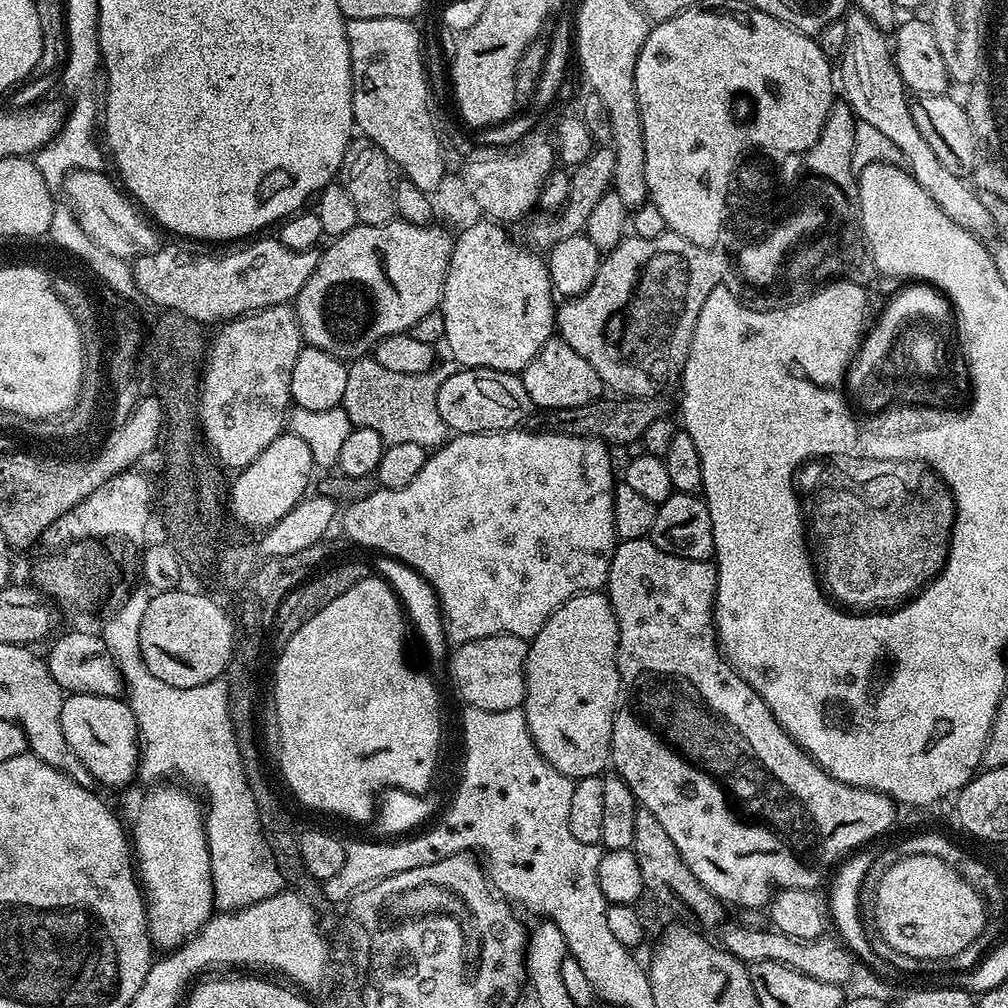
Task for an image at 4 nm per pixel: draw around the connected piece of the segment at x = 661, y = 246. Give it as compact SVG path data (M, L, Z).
M667 231L658 238L638 238L634 234L628 234L618 246L610 249L601 259L598 274L591 286L581 296L565 299L557 307L554 328L559 339L564 340L570 346L574 346L574 350L578 350L578 354L582 354L582 358L586 358L586 362L590 362L590 366L594 366L594 370L598 374L598 378L604 383L605 389L611 390L613 388L614 391L620 392L616 394L624 398L659 397L663 393L660 392L663 388L670 387L675 380L677 383L683 377L686 358L692 350L694 326L698 326L698 314L702 314L702 305L706 303L706 298L710 298L710 290L721 287L725 283L724 275L727 272L728 264L724 261L724 256L720 250L694 246L694 242L686 242L686 238L682 238L677 232Z

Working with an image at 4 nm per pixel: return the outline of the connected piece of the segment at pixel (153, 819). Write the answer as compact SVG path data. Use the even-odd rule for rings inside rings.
M162 784L149 791L151 793L143 800L136 814L134 834L132 833L132 844L139 868L138 876L147 900L148 931L153 945L156 946L179 946L185 940L191 939L201 926L209 923L215 907L208 839L205 838L201 803L185 787L170 785Z

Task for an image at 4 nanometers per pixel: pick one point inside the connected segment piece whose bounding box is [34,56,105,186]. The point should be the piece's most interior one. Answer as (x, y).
(75, 148)

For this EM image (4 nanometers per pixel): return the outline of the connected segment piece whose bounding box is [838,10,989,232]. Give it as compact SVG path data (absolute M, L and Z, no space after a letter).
M849 11L842 21L848 31L848 41L845 44L844 55L838 60L838 84L839 87L840 84L844 87L843 99L852 108L857 121L860 124L874 126L874 130L878 130L878 134L882 134L892 143L892 147L897 153L900 151L908 159L909 165L907 164L907 167L910 169L912 177L922 186L922 190L926 190L930 194L930 198L934 203L958 226L962 226L965 230L971 232L973 228L979 228L982 221L989 223L987 212L984 212L984 208L981 208L980 204L975 204L971 201L969 193L972 188L969 181L964 176L954 173L941 164L937 154L934 154L934 150L928 145L927 138L919 132L919 127L915 125L914 118L911 117L910 112L910 96L896 69L896 57L890 47L889 37L878 25L870 22L870 18L866 18L866 14L861 12Z

